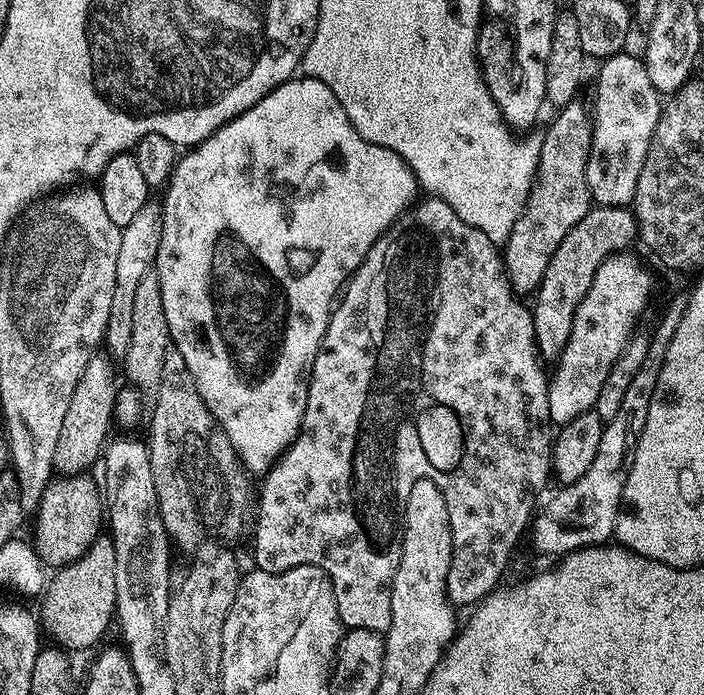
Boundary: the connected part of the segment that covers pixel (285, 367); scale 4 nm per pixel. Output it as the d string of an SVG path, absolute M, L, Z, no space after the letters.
M305 75L290 79L285 84L278 84L276 89L266 94L266 98L250 106L250 110L236 116L229 124L222 125L213 136L206 138L201 144L189 147L185 152L188 153L185 156L183 153L177 159L172 178L166 185L168 194L162 202L162 246L158 246L154 265L154 275L159 278L162 286L162 306L166 310L168 335L178 354L186 358L186 366L194 378L202 402L206 402L212 417L220 423L226 438L230 438L234 450L240 455L240 463L249 473L264 474L283 456L300 432L300 423L306 410L308 383L312 381L314 358L328 329L328 317L332 315L334 297L359 268L374 242L378 242L378 238L388 231L388 227L417 203L416 175L394 150L378 146L374 142L366 142L366 138L362 138L358 130L354 130L350 118L346 118L346 110L342 110L330 86L326 86L315 76Z

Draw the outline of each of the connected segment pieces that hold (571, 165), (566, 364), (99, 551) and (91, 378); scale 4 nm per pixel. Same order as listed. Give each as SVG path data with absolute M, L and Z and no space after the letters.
M560 110L552 120L552 125L548 129L543 129L542 150L540 151L540 161L536 167L536 181L532 184L532 193L528 196L528 205L524 212L514 222L514 230L508 235L508 241L502 246L504 266L508 273L513 289L517 293L535 293L539 288L542 278L546 274L546 266L550 266L550 258L554 250L558 250L558 242L586 218L586 214L593 208L590 186L586 182L586 162L590 158L592 149L592 117L586 111L568 112L572 110Z
M628 250L617 252L598 266L598 274L594 274L594 282L590 282L590 290L586 290L586 298L582 298L574 314L570 338L559 360L555 361L556 373L551 373L548 381L550 421L553 425L565 424L578 418L578 414L595 409L598 390L602 390L602 382L606 382L610 366L618 362L618 354L622 354L637 331L636 323L652 296L652 276L640 265L639 258L630 253Z
M101 534L80 558L61 567L55 573L57 576L53 575L47 581L47 588L39 601L38 620L43 631L48 631L59 647L73 653L92 648L107 634L111 624L113 627L116 614L115 565L112 537Z
M97 354L90 358L90 362L86 362L86 370L82 370L82 378L78 378L78 386L74 386L74 395L70 397L70 406L66 410L66 419L62 422L62 430L58 434L58 446L54 446L54 462L53 469L60 474L80 474L92 463L101 459L102 453L106 447L106 441L109 439L108 427L113 427L114 421L114 402L116 401L116 393L118 391L118 383L116 384L116 372L118 376L118 368L112 365L114 362L111 355Z

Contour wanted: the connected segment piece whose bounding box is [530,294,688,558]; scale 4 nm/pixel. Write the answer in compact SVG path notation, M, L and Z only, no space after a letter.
M684 294L674 297L669 302L668 309L665 310L664 317L661 318L660 325L656 328L656 333L651 333L646 359L643 360L638 374L634 374L630 386L626 386L622 407L618 410L618 414L614 414L614 418L604 425L602 442L598 442L598 454L594 454L594 462L590 465L590 470L586 470L586 474L582 474L582 478L578 478L578 482L557 487L557 492L548 501L545 499L542 507L533 515L530 521L530 537L532 536L533 546L542 555L560 558L569 552L576 551L577 548L604 546L613 539L616 519L620 516L624 502L624 477L634 462L634 454L638 446L638 438L642 434L642 426L646 426L650 398L654 398L654 386L658 386L658 374L662 370L662 362L666 362L666 350L670 346L670 338L674 338L674 330L678 326L678 322L682 322L682 314L686 314L687 305L688 296Z

